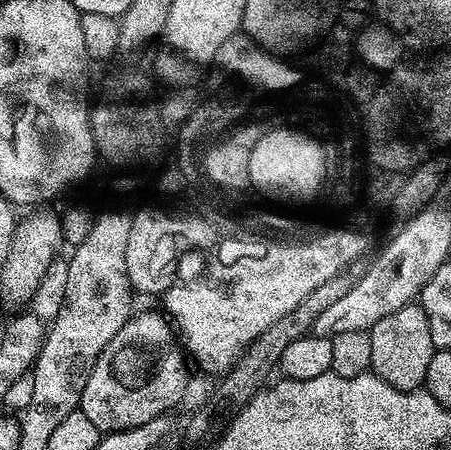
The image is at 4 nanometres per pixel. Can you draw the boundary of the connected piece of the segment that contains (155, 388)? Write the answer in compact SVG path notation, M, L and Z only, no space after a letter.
M133 314L131 319L114 333L114 341L102 349L86 389L82 389L79 410L86 413L101 433L125 431L154 417L171 412L171 407L184 395L188 379L184 367L172 348L172 327L167 318Z

